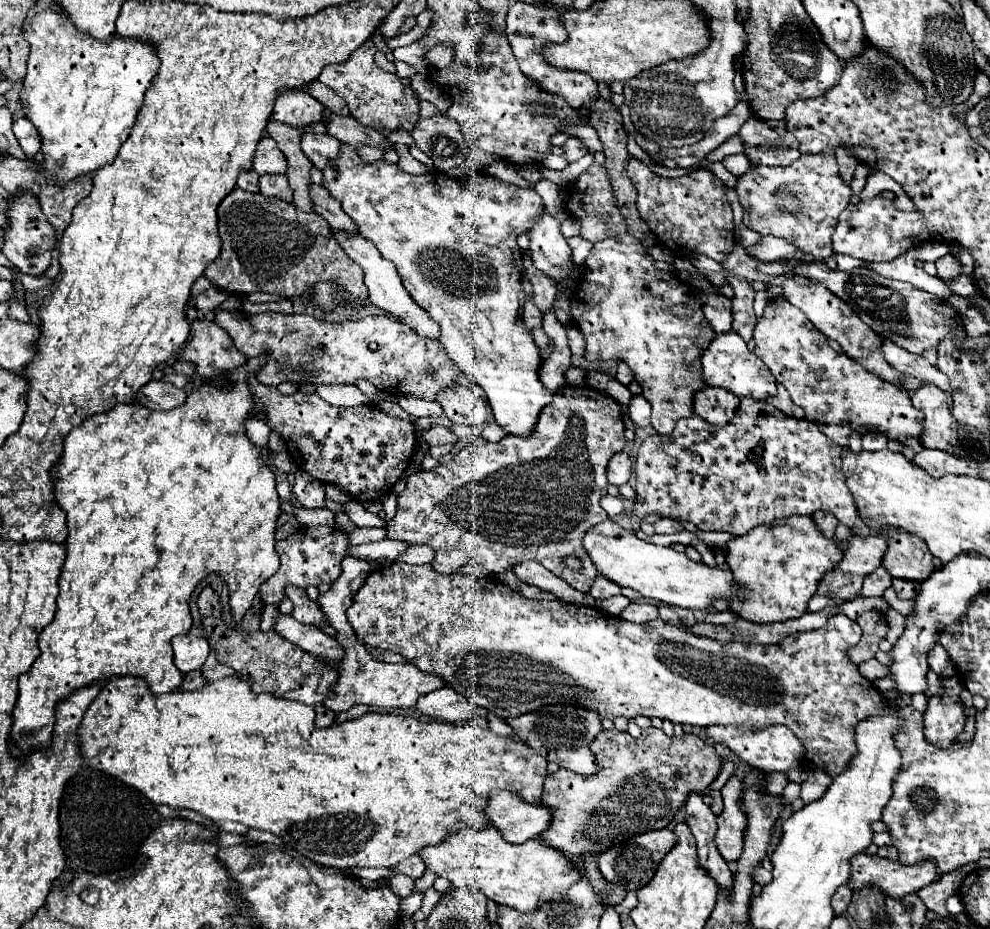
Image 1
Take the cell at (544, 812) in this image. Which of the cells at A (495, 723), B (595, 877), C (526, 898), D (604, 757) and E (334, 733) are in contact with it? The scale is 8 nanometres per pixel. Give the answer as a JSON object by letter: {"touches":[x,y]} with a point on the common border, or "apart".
{"A":"apart","B":"apart","C":{"touches":[508,840]},"D":{"touches":[552,816]},"E":{"touches":[506,790]}}

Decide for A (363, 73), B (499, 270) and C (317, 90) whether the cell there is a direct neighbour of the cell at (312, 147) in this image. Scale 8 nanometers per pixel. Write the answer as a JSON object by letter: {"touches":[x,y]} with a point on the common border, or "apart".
{"A":"apart","B":{"touches":[332,157]},"C":"apart"}

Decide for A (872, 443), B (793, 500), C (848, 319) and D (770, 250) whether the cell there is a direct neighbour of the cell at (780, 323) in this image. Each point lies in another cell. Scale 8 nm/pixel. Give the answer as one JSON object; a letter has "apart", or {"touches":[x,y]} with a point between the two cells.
{"A":{"touches":[878,432]},"B":{"touches":[823,432]},"C":{"touches":[870,370]},"D":"apart"}

